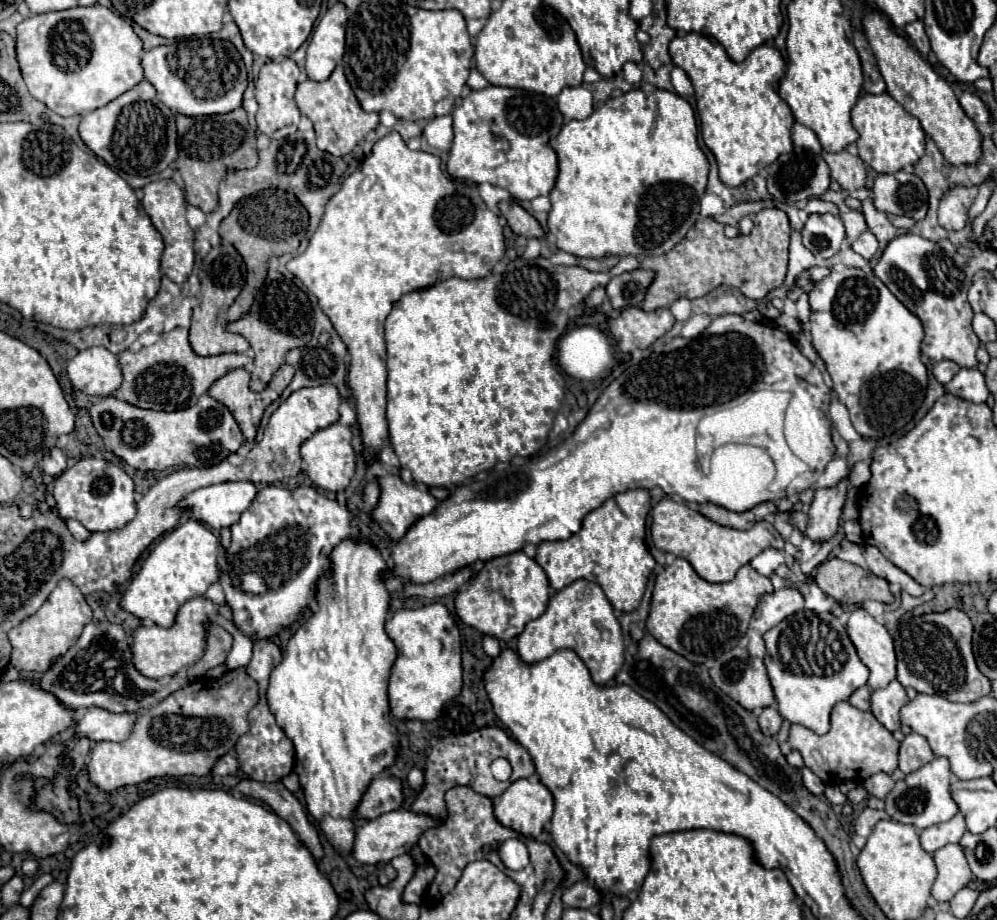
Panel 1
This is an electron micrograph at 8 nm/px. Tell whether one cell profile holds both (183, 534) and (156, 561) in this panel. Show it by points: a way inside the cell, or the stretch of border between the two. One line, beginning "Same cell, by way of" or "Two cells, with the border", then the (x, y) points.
Same cell, by way of (169, 546)

